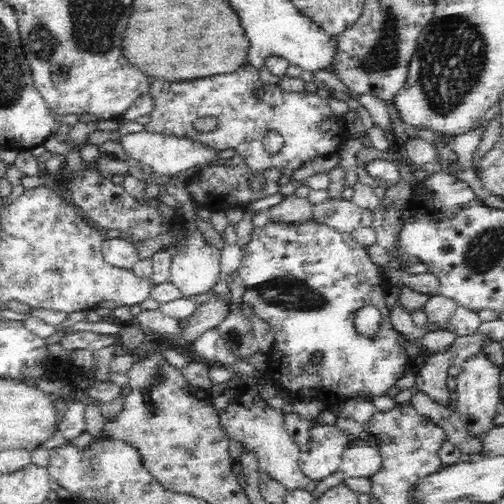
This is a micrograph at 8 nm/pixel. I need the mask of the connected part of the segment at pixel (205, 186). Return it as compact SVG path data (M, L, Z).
M243 163L230 167L226 167L225 165L212 166L211 168L204 168L204 170L197 172L185 187L197 207L208 209L211 213L226 213L227 210L232 210L232 208L246 210L248 204L280 192L280 178L284 177L284 169L270 168L263 176L267 180L265 190L260 193L254 193L248 187L251 179L251 170L248 166Z

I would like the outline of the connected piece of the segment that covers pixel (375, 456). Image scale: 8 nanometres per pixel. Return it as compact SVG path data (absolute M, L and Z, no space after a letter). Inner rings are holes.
M354 441L342 453L339 470L345 478L370 478L379 469L381 462L382 457L375 443Z

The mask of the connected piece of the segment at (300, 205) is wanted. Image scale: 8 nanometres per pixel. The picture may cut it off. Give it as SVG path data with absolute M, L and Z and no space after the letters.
M291 193L282 202L266 211L269 222L300 225L313 219L313 207L307 199Z

